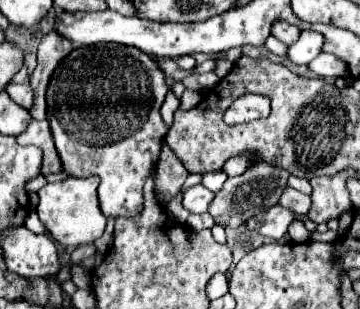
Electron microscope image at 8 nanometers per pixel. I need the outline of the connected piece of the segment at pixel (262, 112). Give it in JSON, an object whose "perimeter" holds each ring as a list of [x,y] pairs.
{"perimeter":[[[245,93],[243,97],[235,99],[225,111],[223,119],[229,125],[263,119],[271,113],[269,103],[271,103],[269,97],[263,97],[263,95],[257,95],[257,93]]]}

